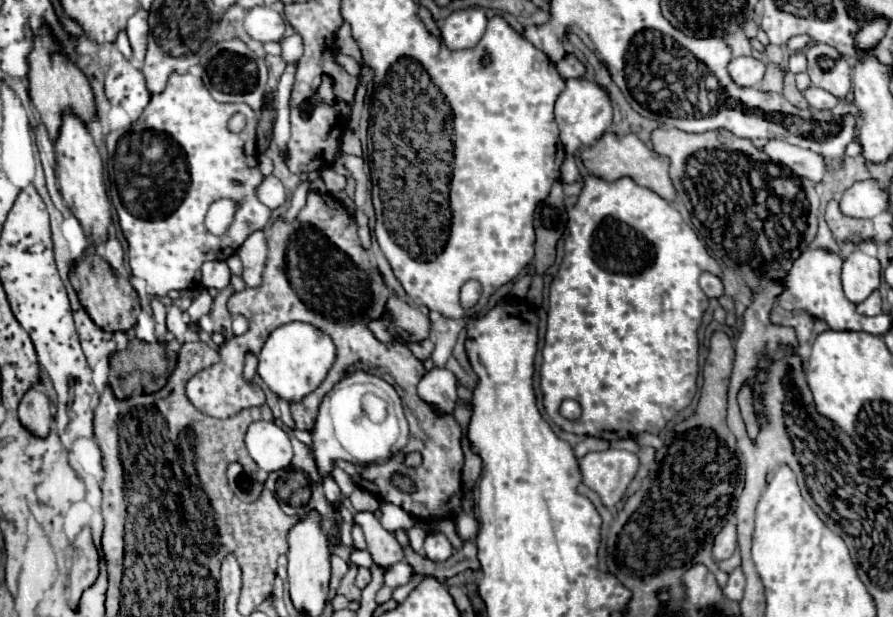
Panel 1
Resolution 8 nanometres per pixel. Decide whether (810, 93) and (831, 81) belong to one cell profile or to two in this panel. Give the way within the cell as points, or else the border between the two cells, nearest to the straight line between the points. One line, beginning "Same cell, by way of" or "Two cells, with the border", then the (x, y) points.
Two cells, with the border (811, 84), (820, 89), (825, 89), (842, 101)

